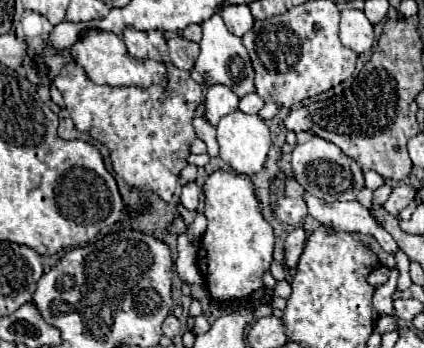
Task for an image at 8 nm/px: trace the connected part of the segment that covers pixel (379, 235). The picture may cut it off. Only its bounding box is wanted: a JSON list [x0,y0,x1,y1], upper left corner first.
[305,194,397,254]

